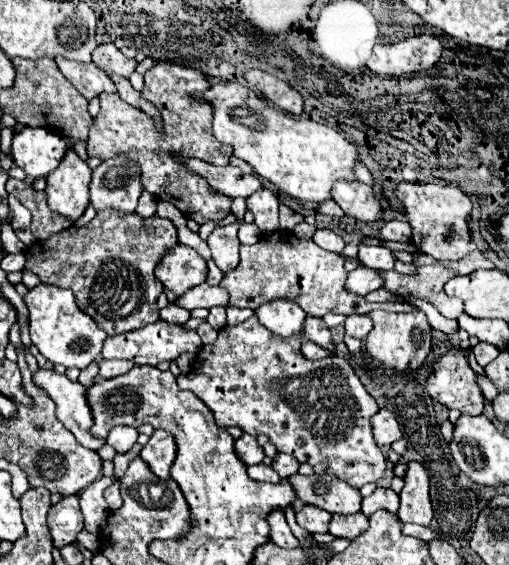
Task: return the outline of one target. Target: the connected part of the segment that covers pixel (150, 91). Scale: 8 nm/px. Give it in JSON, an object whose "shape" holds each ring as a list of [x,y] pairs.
{"shape":[[[156,62],[154,68],[146,72],[142,96],[160,110],[164,120],[164,132],[158,132],[148,116],[142,116],[140,110],[122,102],[118,94],[100,94],[100,112],[94,118],[86,146],[88,156],[110,160],[122,154],[134,160],[142,172],[142,188],[160,200],[172,202],[186,214],[186,218],[192,218],[198,224],[224,218],[226,214],[230,214],[230,198],[224,194],[210,194],[210,186],[204,178],[188,172],[174,162],[172,157],[168,157],[170,152],[176,152],[180,156],[200,158],[216,166],[228,164],[232,148],[218,142],[210,130],[212,106],[208,102],[198,102],[190,98],[190,92],[202,92],[208,86],[210,84],[200,70],[186,68],[176,62]]]}

